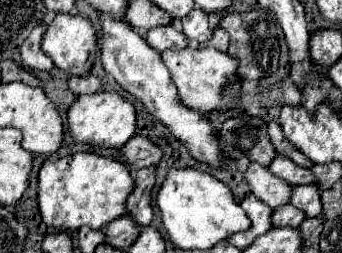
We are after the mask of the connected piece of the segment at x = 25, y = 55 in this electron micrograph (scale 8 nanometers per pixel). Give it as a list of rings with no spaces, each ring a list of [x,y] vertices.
[[[40,25],[36,27],[30,37],[22,43],[20,51],[22,51],[22,65],[30,71],[50,71],[54,67],[52,59],[40,49],[40,41],[42,41],[42,35],[46,31],[46,25]]]

